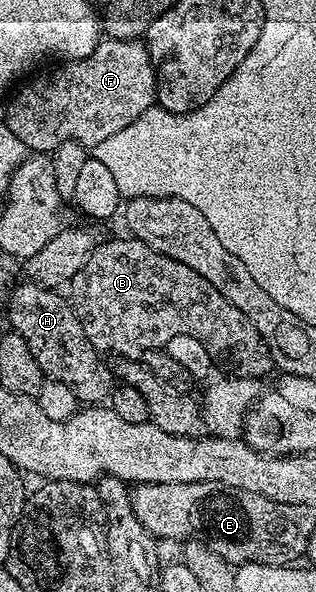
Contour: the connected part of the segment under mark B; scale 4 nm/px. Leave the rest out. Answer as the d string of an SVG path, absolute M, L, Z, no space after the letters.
M125 236L114 238L111 242L99 241L88 256L84 268L76 272L74 281L69 287L68 301L74 307L74 315L80 320L88 340L100 352L111 350L111 355L120 358L141 359L147 350L160 350L166 347L172 336L196 336L204 348L208 348L208 356L213 358L219 367L227 366L231 375L239 378L265 379L269 370L275 369L268 344L252 328L252 320L236 308L200 272L192 272L188 264L180 264L180 260L172 260L144 244L139 238Z

